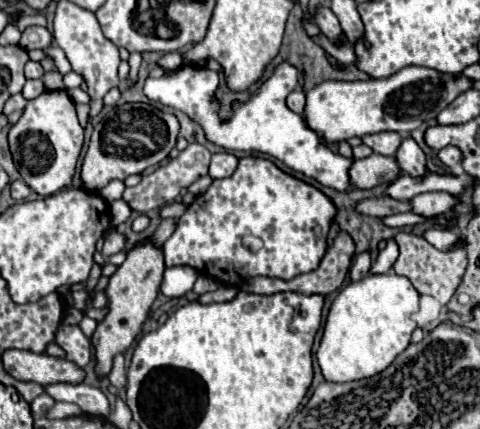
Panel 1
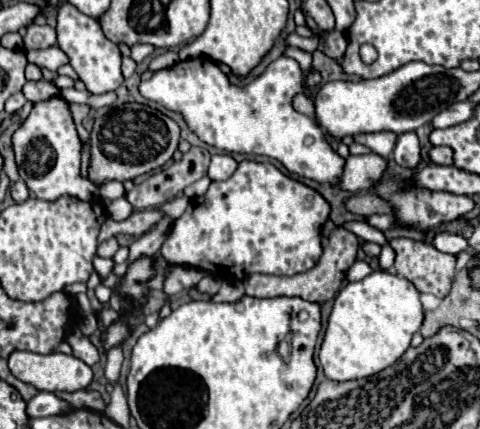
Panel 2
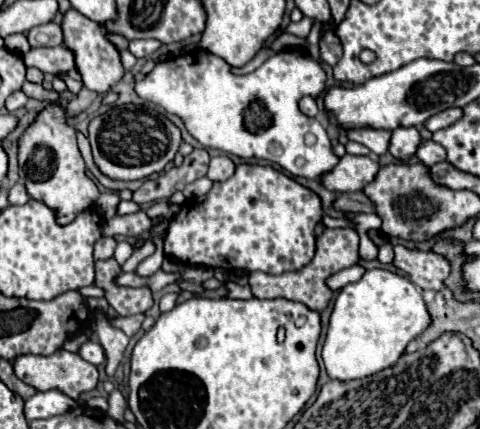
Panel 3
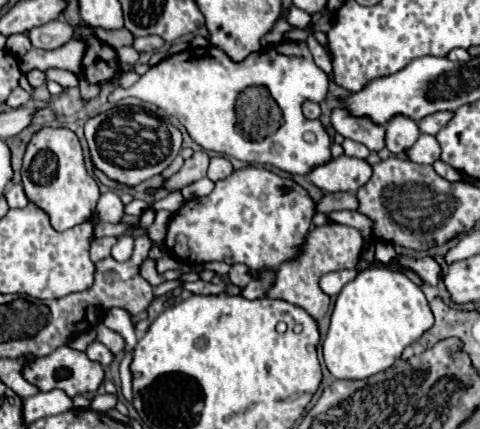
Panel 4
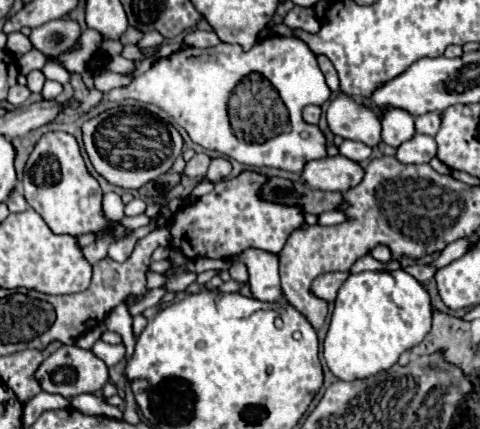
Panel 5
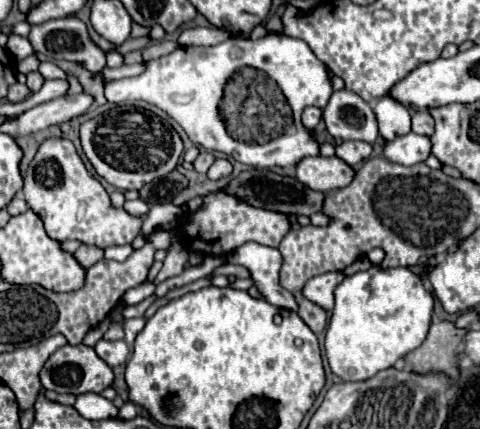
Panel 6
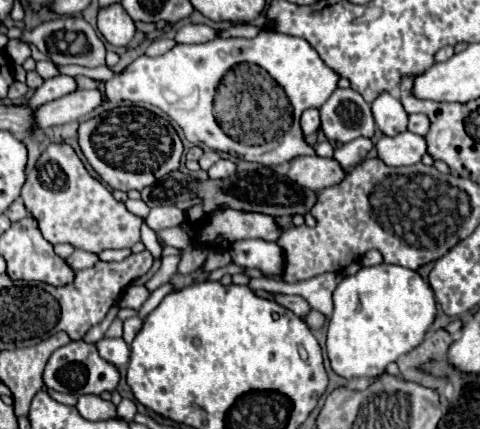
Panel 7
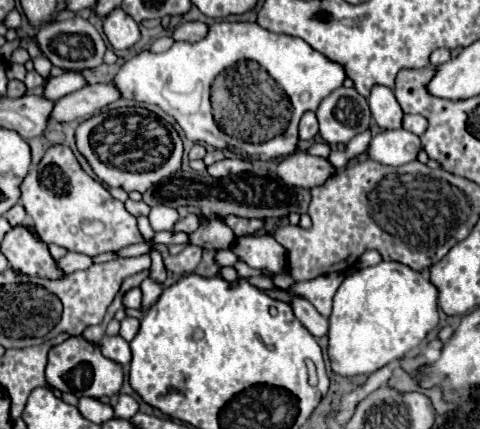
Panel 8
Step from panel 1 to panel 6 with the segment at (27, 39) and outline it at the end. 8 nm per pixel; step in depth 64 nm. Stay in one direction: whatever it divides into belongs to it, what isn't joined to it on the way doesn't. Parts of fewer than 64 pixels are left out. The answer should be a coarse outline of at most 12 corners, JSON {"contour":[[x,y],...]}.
{"contour":[[76,16],[36,24],[28,40],[48,60],[90,72],[106,54]]}

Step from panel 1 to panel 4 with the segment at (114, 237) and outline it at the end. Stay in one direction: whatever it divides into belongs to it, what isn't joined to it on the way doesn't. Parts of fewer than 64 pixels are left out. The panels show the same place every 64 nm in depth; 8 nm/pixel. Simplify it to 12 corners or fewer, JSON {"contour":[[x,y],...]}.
{"contour":[[100,238],[90,244],[90,260],[110,256],[116,238]]}

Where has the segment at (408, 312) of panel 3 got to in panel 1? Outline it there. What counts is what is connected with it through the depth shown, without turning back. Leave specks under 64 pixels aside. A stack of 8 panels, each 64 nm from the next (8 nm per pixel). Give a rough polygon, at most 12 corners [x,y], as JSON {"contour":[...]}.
{"contour":[[368,274],[330,306],[324,380],[388,368],[418,326],[420,294]]}

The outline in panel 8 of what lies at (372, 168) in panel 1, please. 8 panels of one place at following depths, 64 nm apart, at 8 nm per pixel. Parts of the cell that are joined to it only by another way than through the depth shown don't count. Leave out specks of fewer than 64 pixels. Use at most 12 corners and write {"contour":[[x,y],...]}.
{"contour":[[296,152],[276,174],[298,188],[324,184],[334,168],[318,156]]}

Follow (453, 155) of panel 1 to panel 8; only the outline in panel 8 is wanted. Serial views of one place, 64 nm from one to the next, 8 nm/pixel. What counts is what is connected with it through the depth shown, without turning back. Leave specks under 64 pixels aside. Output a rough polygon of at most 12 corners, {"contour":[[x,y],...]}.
{"contour":[[404,128],[382,130],[368,156],[384,166],[416,160],[420,138]]}

